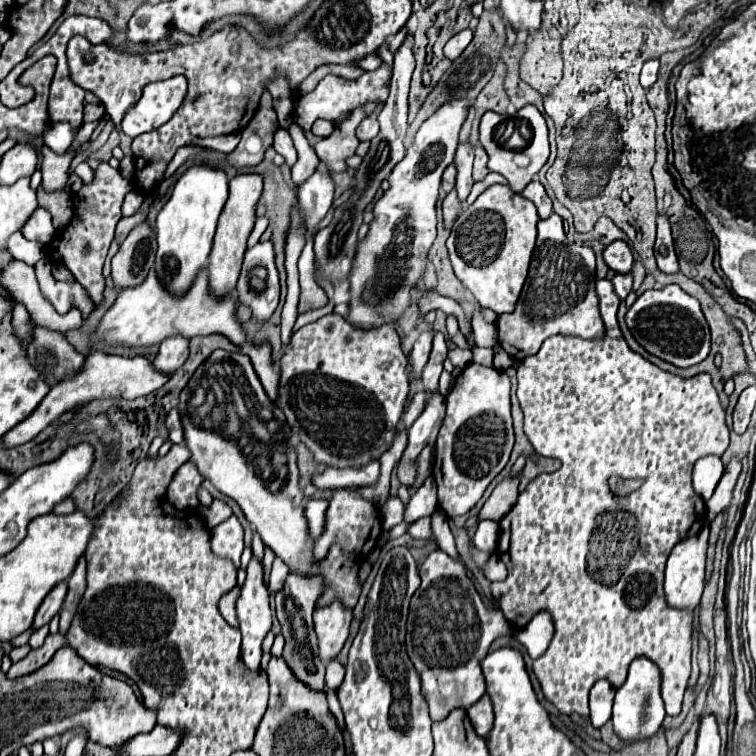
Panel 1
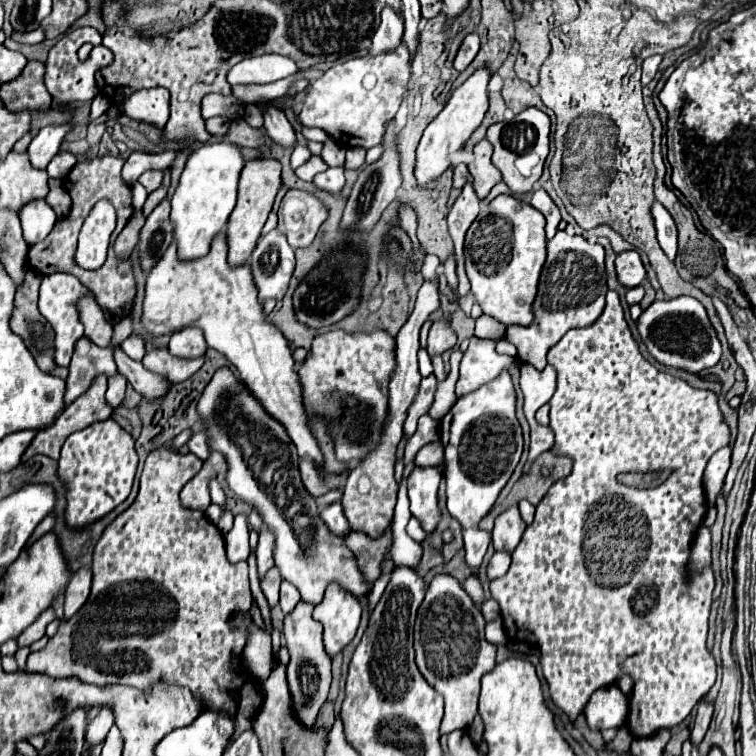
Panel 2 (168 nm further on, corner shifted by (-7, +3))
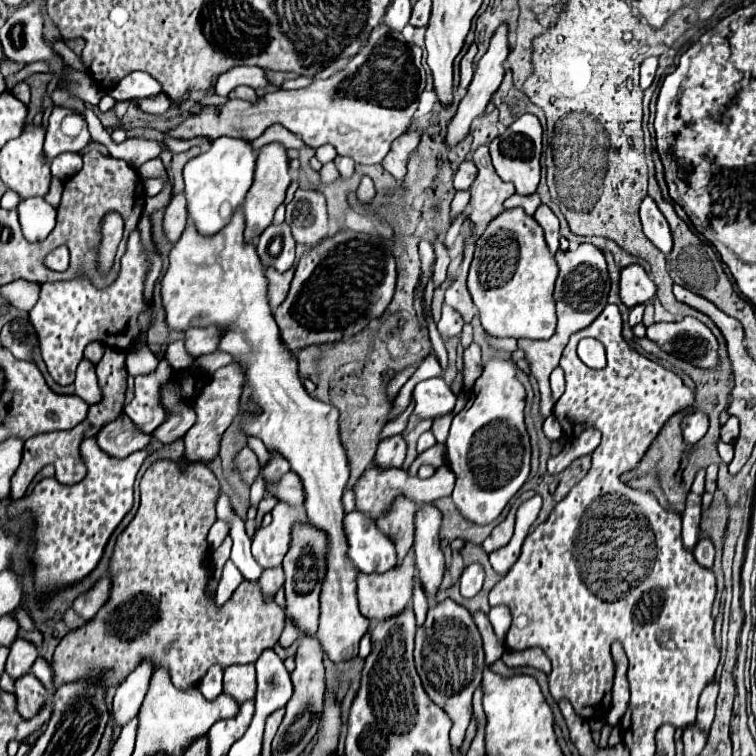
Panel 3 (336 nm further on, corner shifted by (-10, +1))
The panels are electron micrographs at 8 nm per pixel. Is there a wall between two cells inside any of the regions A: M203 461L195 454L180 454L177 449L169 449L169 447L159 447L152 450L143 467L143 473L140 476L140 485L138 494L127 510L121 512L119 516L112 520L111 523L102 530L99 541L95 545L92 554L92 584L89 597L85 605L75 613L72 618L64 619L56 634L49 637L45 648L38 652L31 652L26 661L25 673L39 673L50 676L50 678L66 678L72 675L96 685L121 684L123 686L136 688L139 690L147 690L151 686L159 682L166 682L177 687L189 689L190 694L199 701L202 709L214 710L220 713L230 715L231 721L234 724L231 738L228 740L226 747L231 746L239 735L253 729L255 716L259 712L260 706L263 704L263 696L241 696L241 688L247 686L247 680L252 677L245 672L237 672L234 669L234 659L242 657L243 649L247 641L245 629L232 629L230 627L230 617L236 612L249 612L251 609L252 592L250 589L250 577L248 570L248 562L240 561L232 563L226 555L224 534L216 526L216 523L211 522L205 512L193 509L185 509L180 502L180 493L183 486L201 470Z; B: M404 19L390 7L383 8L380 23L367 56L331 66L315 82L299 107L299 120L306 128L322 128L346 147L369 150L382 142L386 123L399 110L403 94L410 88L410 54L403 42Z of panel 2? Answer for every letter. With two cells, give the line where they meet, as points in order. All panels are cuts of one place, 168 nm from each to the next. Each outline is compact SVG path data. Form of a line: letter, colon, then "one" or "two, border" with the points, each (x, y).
A: one
B: two, border (403, 44), (401, 43), (385, 53), (369, 54)

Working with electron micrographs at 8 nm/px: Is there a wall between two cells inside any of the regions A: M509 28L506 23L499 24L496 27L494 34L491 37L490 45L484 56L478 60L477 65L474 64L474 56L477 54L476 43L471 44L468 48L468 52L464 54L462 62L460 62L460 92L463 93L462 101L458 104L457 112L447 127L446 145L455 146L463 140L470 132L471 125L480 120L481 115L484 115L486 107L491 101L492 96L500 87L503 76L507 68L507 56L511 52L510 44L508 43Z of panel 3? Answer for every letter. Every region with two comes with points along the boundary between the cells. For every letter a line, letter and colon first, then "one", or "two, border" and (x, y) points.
A: two, border (475, 65), (469, 84), (462, 92)

